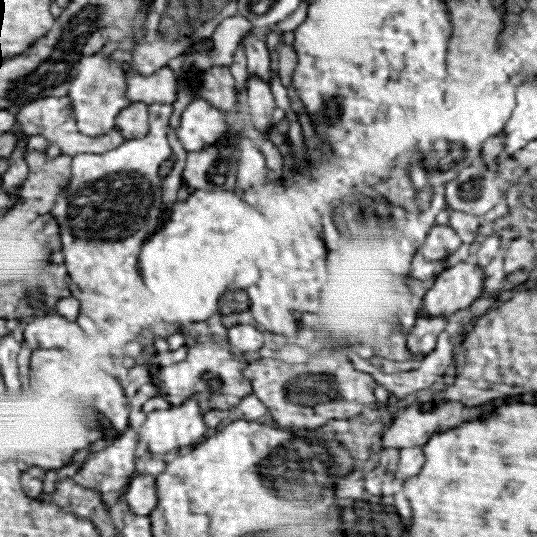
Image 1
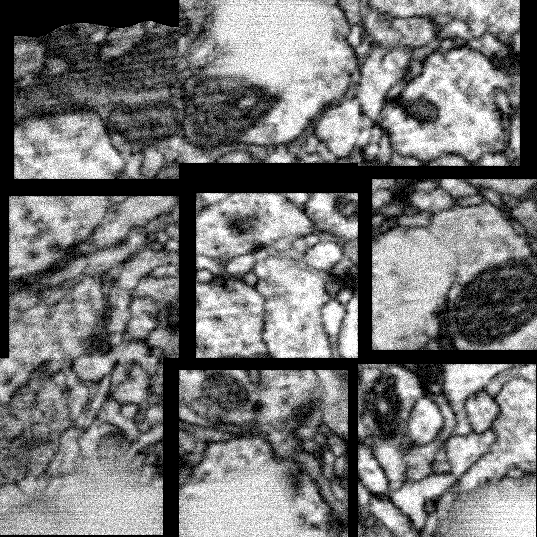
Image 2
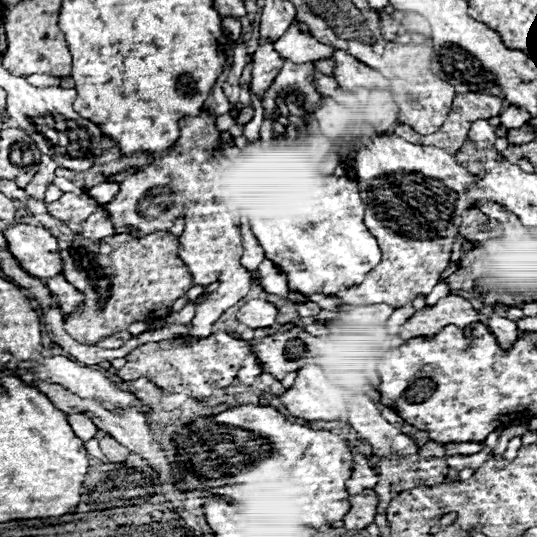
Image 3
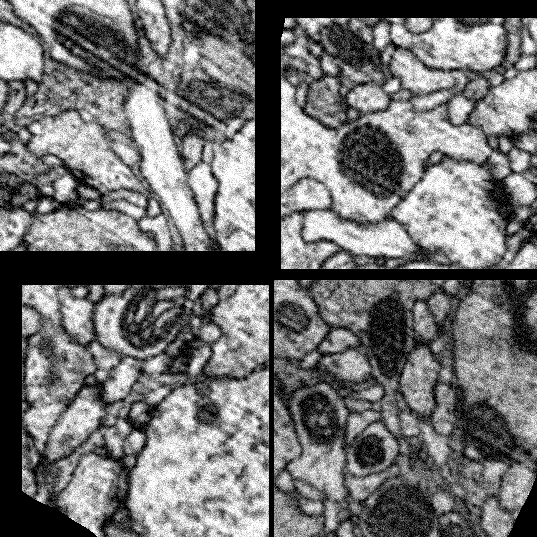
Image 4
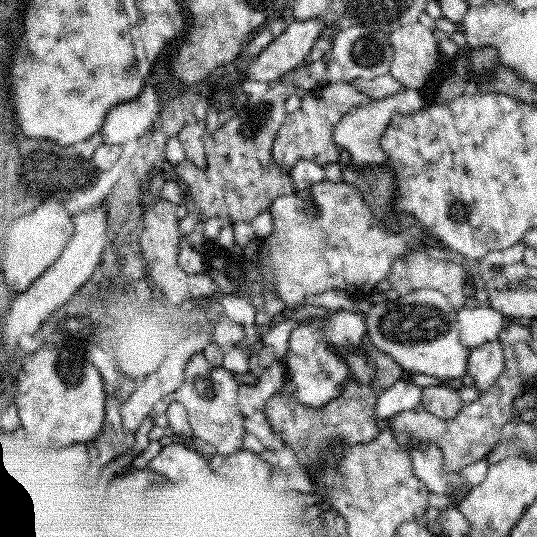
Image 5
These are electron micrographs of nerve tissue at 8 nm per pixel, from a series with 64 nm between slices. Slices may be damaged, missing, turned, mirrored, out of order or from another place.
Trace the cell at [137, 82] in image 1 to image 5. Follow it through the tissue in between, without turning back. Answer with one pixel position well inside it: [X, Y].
[485, 364]

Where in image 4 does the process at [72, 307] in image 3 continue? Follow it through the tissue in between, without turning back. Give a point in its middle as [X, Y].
[424, 325]

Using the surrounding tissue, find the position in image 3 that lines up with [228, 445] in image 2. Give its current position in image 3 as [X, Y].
[139, 147]

